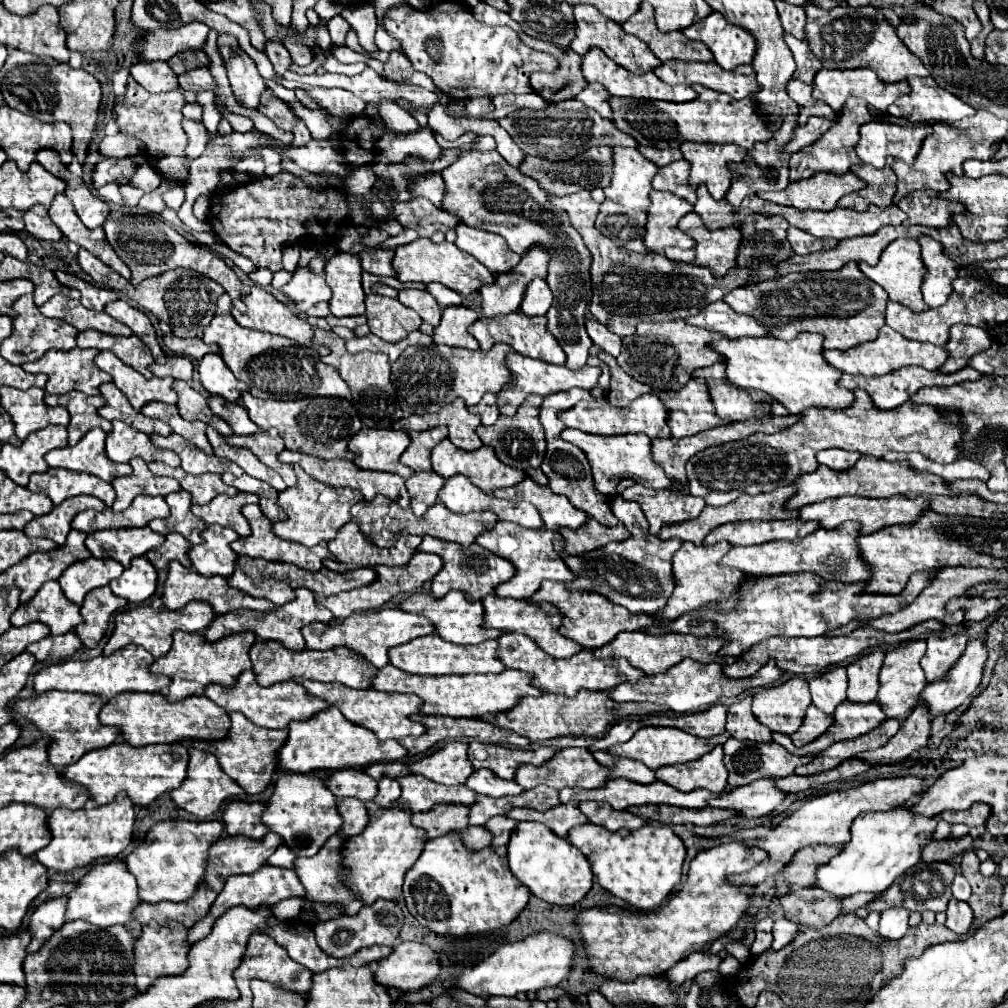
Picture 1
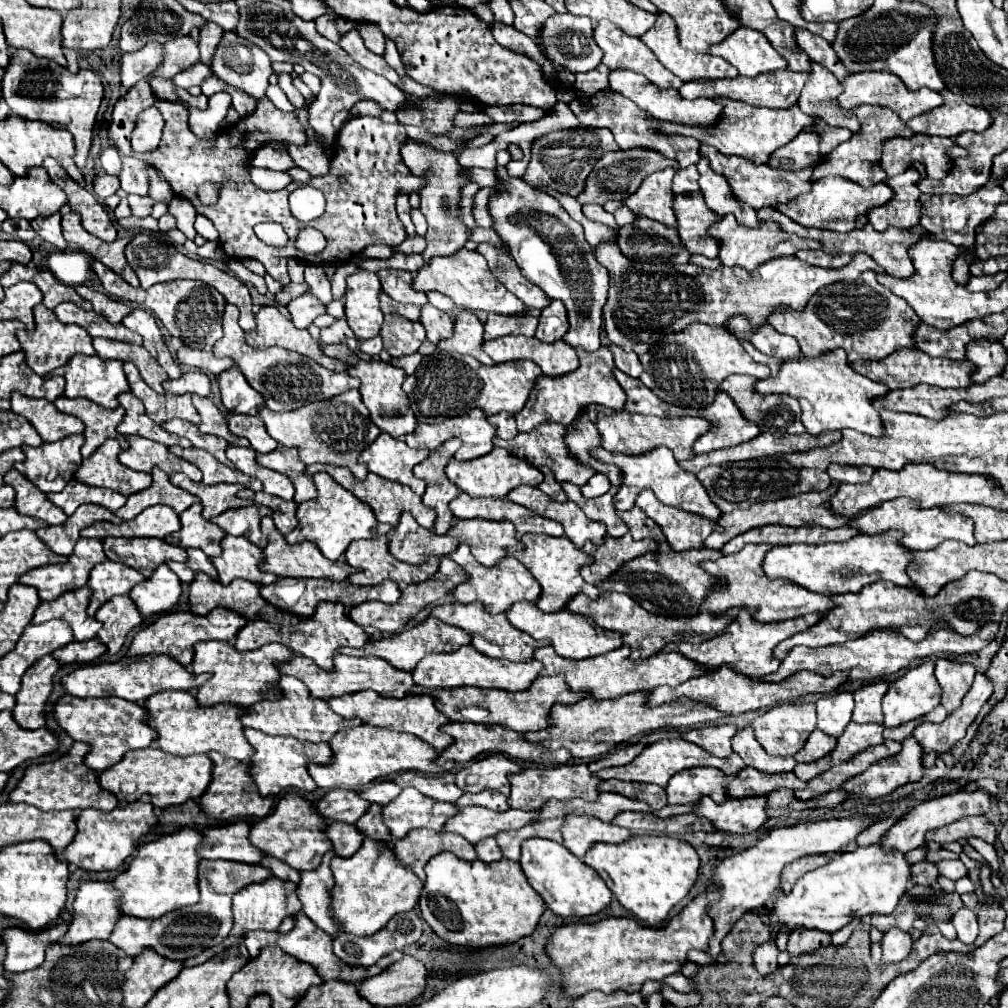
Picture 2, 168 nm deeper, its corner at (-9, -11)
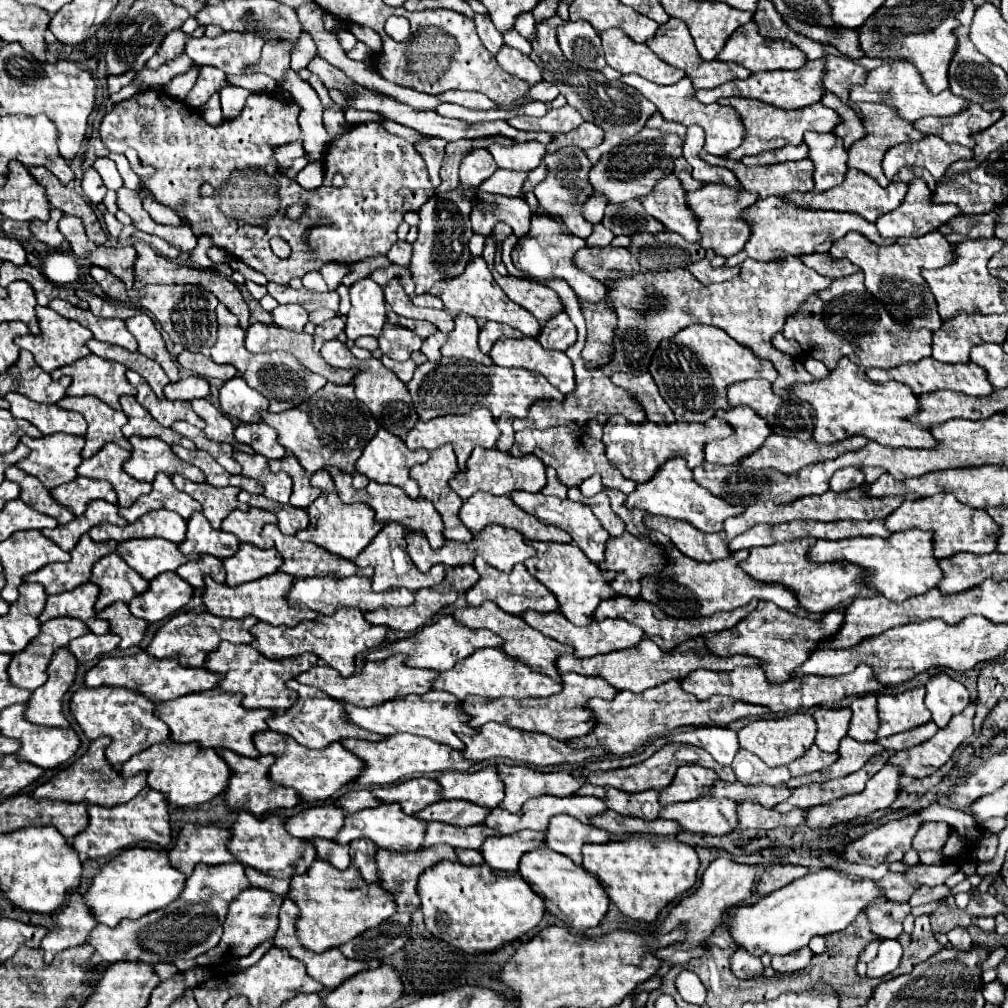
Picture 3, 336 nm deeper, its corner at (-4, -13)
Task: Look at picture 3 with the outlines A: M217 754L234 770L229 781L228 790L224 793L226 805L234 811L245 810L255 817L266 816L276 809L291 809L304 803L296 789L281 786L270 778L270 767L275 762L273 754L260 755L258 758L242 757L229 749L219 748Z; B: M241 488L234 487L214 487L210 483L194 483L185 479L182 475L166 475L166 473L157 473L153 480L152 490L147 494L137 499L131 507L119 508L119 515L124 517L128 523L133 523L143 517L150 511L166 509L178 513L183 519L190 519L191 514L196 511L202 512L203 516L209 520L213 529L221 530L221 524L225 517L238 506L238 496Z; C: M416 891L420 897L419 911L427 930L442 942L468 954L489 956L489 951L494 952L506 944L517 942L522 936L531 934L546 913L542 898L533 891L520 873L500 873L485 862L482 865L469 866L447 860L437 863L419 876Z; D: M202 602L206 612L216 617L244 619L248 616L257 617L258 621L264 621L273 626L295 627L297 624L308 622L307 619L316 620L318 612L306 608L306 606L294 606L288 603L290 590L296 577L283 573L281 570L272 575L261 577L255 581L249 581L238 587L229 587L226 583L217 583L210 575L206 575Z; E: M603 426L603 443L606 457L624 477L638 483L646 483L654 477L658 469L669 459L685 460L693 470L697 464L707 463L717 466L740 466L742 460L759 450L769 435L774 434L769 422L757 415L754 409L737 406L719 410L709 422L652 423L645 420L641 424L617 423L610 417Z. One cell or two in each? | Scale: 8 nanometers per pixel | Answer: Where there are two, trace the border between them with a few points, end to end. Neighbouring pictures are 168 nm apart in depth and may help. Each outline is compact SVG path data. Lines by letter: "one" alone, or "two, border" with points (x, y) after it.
A: one
B: two, border (171, 476), (172, 484), (177, 489), (190, 494), (201, 505), (202, 511)
C: one
D: one
E: two, border (716, 417), (726, 420), (732, 431), (724, 438), (710, 441), (703, 448), (704, 459)

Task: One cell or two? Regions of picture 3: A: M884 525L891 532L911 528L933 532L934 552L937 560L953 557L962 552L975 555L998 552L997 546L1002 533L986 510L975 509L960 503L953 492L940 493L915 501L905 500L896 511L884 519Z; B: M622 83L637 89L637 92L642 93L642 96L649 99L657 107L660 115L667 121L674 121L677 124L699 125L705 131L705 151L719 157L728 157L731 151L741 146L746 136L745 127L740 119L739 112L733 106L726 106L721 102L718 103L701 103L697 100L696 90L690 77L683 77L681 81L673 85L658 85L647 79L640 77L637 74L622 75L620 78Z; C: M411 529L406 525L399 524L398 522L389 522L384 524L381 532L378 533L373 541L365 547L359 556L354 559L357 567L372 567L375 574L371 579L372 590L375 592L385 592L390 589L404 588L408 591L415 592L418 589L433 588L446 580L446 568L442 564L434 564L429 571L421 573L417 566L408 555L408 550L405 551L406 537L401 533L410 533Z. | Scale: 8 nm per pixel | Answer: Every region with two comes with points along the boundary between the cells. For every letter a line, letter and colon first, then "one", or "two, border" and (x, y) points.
A: one
B: one
C: one

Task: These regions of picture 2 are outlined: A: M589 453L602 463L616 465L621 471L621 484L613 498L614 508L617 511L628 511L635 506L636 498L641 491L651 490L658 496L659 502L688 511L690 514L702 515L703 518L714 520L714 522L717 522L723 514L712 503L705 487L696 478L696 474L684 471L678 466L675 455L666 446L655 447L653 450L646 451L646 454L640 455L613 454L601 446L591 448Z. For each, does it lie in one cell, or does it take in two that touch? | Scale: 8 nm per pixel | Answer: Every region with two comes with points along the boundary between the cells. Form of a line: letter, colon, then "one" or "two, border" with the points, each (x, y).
A: one

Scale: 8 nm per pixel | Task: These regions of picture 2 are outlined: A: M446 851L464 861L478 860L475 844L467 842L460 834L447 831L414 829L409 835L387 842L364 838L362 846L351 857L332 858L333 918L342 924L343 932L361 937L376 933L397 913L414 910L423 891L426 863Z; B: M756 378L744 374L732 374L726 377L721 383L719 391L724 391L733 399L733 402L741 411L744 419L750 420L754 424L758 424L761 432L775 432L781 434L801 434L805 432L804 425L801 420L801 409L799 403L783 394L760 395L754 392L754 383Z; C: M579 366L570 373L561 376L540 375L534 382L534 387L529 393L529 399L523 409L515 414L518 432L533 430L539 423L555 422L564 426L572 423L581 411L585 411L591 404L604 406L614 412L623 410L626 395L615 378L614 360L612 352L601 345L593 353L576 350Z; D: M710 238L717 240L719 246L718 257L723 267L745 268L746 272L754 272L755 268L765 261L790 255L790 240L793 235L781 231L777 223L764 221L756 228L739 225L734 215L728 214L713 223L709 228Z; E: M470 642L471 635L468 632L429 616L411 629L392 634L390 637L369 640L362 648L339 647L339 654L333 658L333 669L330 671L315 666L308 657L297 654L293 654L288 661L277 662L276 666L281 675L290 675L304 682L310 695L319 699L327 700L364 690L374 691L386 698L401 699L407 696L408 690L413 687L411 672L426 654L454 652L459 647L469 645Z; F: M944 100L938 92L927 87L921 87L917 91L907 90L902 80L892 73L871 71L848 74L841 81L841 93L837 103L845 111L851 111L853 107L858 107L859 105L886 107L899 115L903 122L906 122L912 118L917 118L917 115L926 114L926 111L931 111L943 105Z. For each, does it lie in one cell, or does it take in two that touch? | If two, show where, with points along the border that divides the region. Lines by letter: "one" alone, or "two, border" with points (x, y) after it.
A: two, border (390, 841), (393, 846), (394, 856), (407, 865), (423, 883)
B: one
C: one
D: one
E: two, border (339, 654), (380, 656), (395, 668), (410, 672)
F: one

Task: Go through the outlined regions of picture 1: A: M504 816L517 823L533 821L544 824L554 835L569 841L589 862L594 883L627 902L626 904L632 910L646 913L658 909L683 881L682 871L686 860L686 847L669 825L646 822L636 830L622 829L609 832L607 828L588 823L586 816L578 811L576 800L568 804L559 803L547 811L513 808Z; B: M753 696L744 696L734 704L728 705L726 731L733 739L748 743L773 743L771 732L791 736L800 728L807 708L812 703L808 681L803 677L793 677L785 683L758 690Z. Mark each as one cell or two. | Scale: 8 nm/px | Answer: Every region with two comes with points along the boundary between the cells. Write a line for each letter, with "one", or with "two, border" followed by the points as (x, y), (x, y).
A: two, border (587, 822), (574, 826), (568, 832), (566, 838)
B: two, border (752, 696), (750, 708), (752, 715), (770, 733)

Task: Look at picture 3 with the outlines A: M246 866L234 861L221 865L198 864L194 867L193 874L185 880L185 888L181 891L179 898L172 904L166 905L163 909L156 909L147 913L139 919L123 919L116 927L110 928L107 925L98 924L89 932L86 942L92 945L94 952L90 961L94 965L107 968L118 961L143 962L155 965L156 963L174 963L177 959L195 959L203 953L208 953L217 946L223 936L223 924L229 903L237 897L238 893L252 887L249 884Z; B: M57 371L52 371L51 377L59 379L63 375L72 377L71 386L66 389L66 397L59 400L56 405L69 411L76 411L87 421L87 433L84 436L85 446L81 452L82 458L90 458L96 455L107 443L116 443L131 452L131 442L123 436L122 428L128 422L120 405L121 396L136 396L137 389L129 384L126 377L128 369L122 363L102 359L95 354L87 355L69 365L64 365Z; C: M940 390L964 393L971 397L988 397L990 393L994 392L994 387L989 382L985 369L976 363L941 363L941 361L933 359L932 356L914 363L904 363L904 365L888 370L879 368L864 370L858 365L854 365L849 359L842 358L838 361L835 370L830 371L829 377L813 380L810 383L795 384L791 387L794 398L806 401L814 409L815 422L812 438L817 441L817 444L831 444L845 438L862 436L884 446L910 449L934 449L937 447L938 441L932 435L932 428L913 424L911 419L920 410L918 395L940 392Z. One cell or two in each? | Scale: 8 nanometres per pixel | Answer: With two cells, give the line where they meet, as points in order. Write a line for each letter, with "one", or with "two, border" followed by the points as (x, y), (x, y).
A: one
B: two, border (66, 396), (93, 395), (112, 408), (121, 410)
C: two, border (866, 370), (865, 373), (874, 382), (883, 383), (894, 380), (904, 383), (917, 396)

